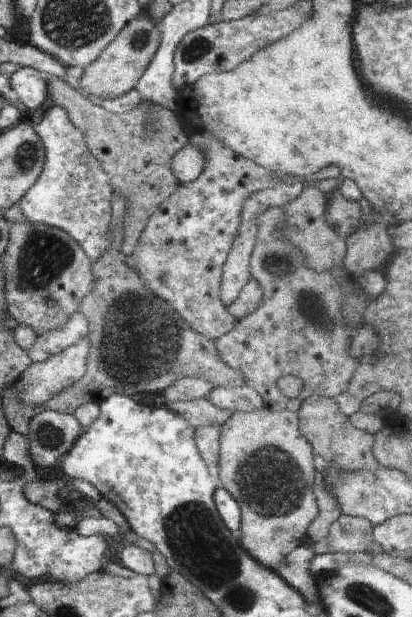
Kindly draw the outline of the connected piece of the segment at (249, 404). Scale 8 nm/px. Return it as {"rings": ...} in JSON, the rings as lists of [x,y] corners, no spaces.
{"rings":[[[250,386],[214,387],[206,396],[221,409],[230,412],[254,412],[265,406],[263,398]]]}

